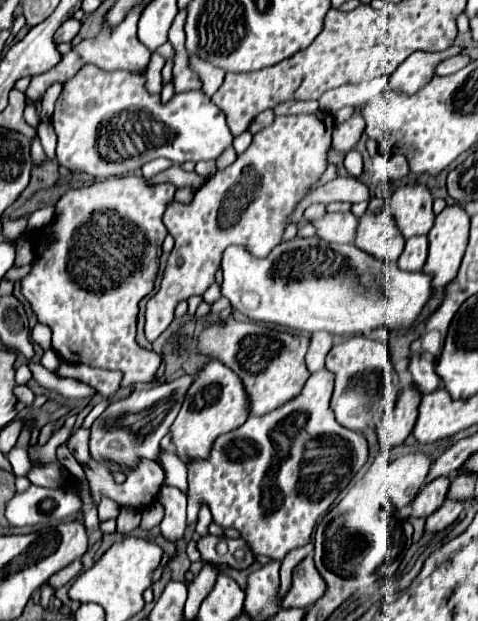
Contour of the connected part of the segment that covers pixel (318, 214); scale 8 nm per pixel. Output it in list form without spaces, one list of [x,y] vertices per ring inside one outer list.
[[[316,203],[310,205],[303,213],[303,217],[311,222],[321,218],[326,213],[326,205],[322,203]]]

